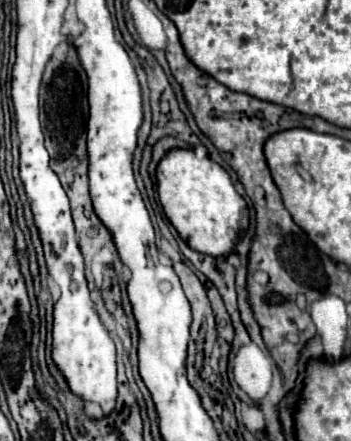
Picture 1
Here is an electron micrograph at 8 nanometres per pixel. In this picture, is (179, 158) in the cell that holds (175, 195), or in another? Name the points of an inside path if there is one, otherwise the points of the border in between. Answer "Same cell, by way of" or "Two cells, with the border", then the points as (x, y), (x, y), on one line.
Same cell, by way of (189, 172)

